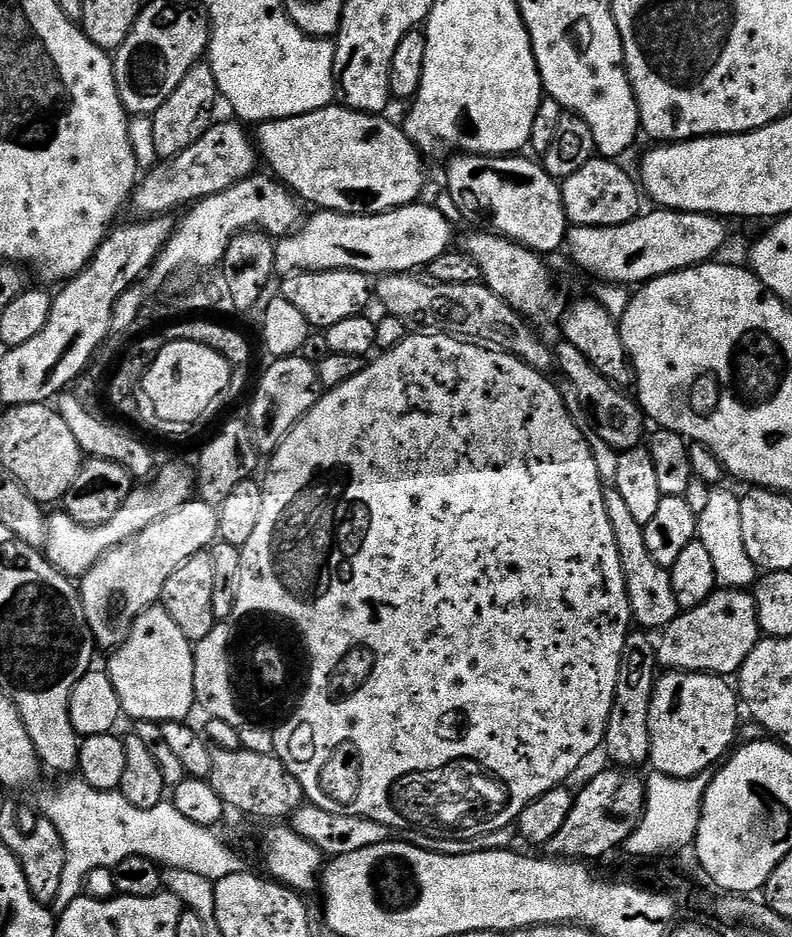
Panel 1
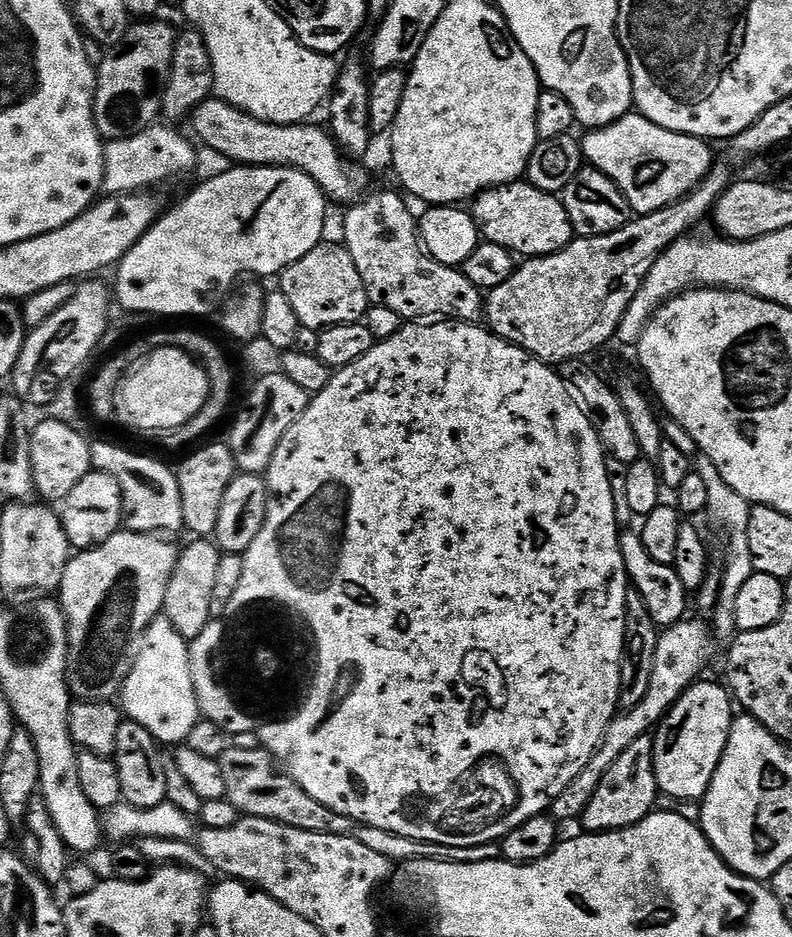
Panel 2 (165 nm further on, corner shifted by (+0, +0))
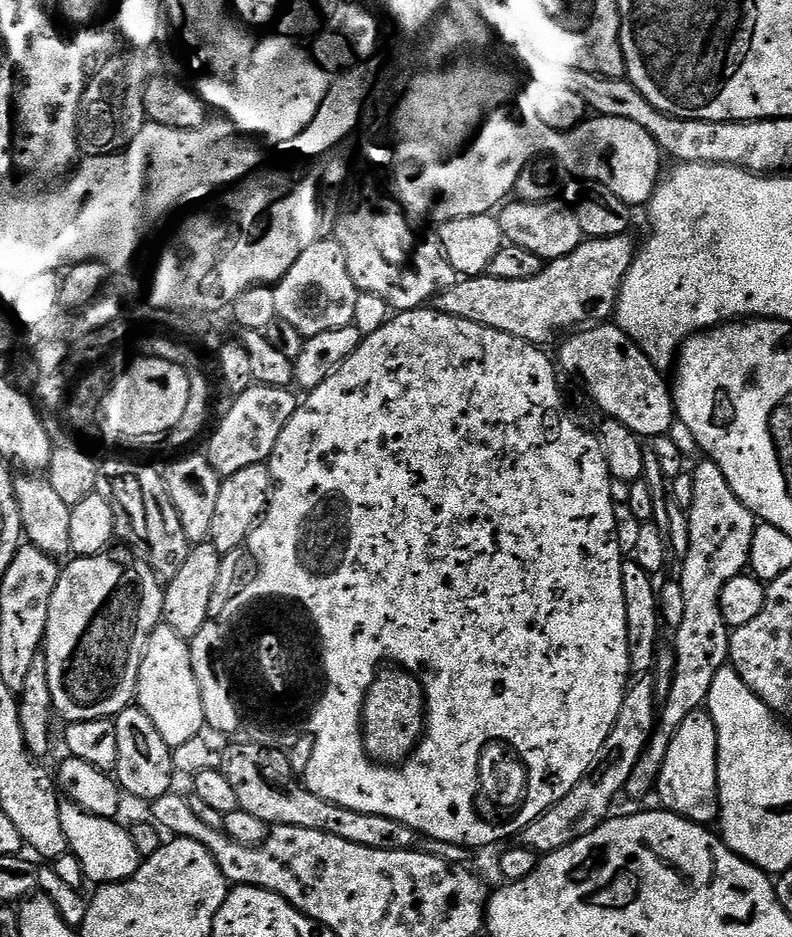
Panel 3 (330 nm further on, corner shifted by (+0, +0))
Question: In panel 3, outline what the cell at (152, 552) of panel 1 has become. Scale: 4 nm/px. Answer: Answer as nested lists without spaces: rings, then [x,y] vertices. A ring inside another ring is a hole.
[[[127,547],[100,552],[97,556],[77,556],[63,565],[54,598],[50,598],[50,618],[42,645],[50,682],[52,707],[64,722],[86,722],[115,718],[136,698],[136,683],[144,661],[150,634],[164,614],[161,577]]]

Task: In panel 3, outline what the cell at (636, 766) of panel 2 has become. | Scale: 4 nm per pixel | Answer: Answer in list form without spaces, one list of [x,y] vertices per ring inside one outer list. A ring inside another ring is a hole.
[[[707,458],[700,462],[690,472],[694,486],[694,502],[687,509],[690,546],[682,558],[684,569],[678,576],[682,598],[686,598],[686,611],[682,613],[682,622],[674,629],[676,674],[666,694],[665,700],[668,701],[665,704],[663,701],[659,711],[656,731],[652,733],[638,766],[634,766],[634,774],[630,774],[626,796],[632,800],[644,800],[648,795],[653,795],[662,762],[666,762],[666,754],[678,726],[682,726],[690,714],[701,711],[707,705],[714,674],[729,663],[728,651],[732,638],[728,623],[722,616],[720,599],[726,582],[749,567],[750,548],[758,523],[757,517],[741,502],[738,494],[734,494],[730,482],[726,482],[726,474],[718,470],[715,462]]]

